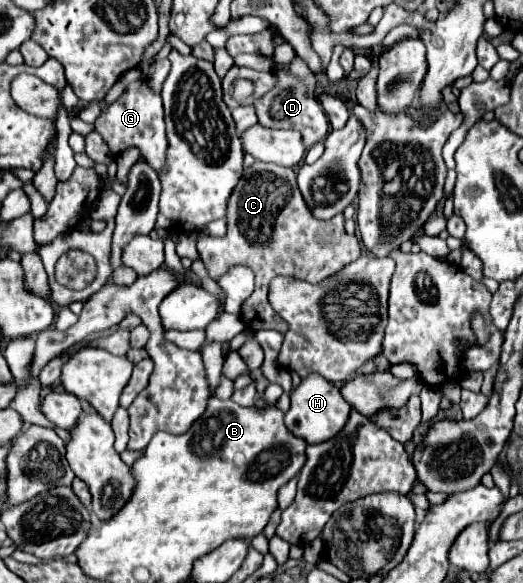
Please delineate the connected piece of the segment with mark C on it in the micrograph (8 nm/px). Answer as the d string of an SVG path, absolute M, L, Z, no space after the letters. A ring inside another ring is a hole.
M255 161L243 171L243 177L227 201L227 233L223 237L199 233L197 251L209 277L215 281L235 265L249 267L257 283L251 297L241 305L243 323L253 331L275 329L287 333L289 325L283 323L267 299L271 279L285 275L307 283L319 283L355 261L361 255L361 247L355 235L345 233L343 223L343 215L315 221L315 217L307 213L307 205L297 189L295 169Z

